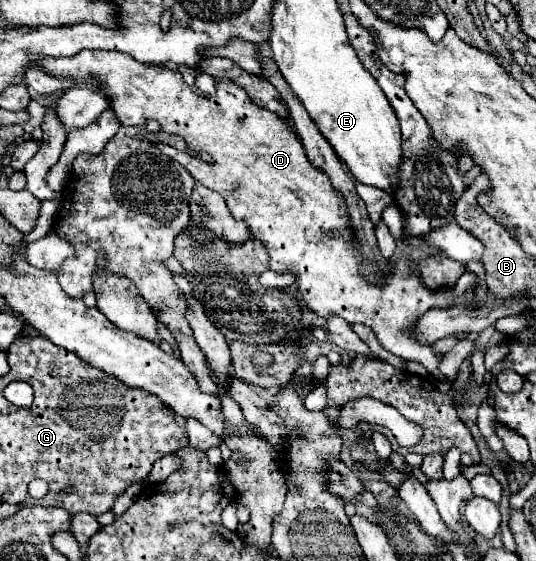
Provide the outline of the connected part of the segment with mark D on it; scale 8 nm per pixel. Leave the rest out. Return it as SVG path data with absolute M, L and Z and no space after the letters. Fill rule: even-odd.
M84 50L72 58L44 58L40 62L40 68L52 74L54 78L72 78L72 80L96 80L100 84L100 90L108 94L108 100L112 100L112 110L120 118L120 124L124 126L144 126L148 120L156 120L160 124L160 132L176 134L184 138L188 150L176 150L174 146L166 142L156 142L156 146L170 156L172 160L180 162L190 176L210 188L216 190L228 204L232 216L236 220L242 220L248 224L252 236L260 240L268 252L270 258L270 270L274 272L294 272L296 276L296 288L302 298L302 302L312 308L318 316L328 318L332 314L342 316L348 324L366 324L374 330L376 338L380 344L392 352L402 356L408 362L418 362L422 364L436 380L444 382L448 380L440 370L438 364L442 360L442 354L434 352L432 344L422 344L414 338L414 326L416 320L424 316L430 308L448 308L454 304L454 298L464 294L472 284L476 284L476 274L464 272L462 278L446 288L446 290L430 290L424 286L420 276L412 274L402 274L410 268L408 258L398 258L390 260L390 274L384 276L382 284L372 284L360 274L360 266L364 264L362 254L358 252L356 236L350 224L350 214L348 214L348 204L344 202L344 196L334 190L330 184L330 178L324 170L312 166L308 162L308 156L304 154L304 146L298 138L298 134L292 130L290 122L286 118L280 118L276 112L264 110L256 106L244 88L240 88L236 82L230 78L220 78L218 86L220 92L216 96L198 96L190 92L190 88L184 84L182 74L176 70L168 70L164 66L154 66L154 64L142 64L128 54L122 52L96 52L96 50ZM192 152L206 152L212 156L212 162L200 160L192 156Z

